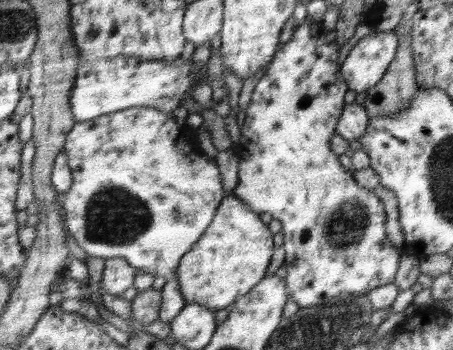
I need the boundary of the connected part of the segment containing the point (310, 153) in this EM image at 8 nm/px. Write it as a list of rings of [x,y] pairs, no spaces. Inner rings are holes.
[[[306,17],[302,23],[296,24],[293,33],[291,33],[291,39],[277,51],[271,64],[266,67],[267,71],[254,88],[250,104],[245,110],[246,117],[243,125],[241,125],[241,138],[238,142],[241,143],[243,151],[237,151],[239,153],[239,181],[235,186],[234,195],[241,198],[254,212],[258,214],[271,213],[272,219],[281,222],[281,233],[284,237],[281,247],[285,252],[283,267],[287,270],[287,276],[284,278],[286,290],[289,300],[298,303],[301,308],[319,305],[321,302],[331,299],[331,297],[341,295],[341,293],[351,293],[351,295],[359,296],[379,286],[390,284],[394,287],[394,279],[396,279],[400,262],[400,251],[389,241],[386,234],[386,215],[383,202],[375,195],[374,190],[363,188],[357,184],[351,170],[345,168],[339,162],[338,155],[333,153],[330,146],[332,138],[336,135],[336,126],[341,117],[341,112],[346,106],[343,97],[349,91],[345,80],[340,74],[340,66],[338,65],[340,53],[338,49],[337,33],[334,30],[325,29],[322,21],[314,21]]]

